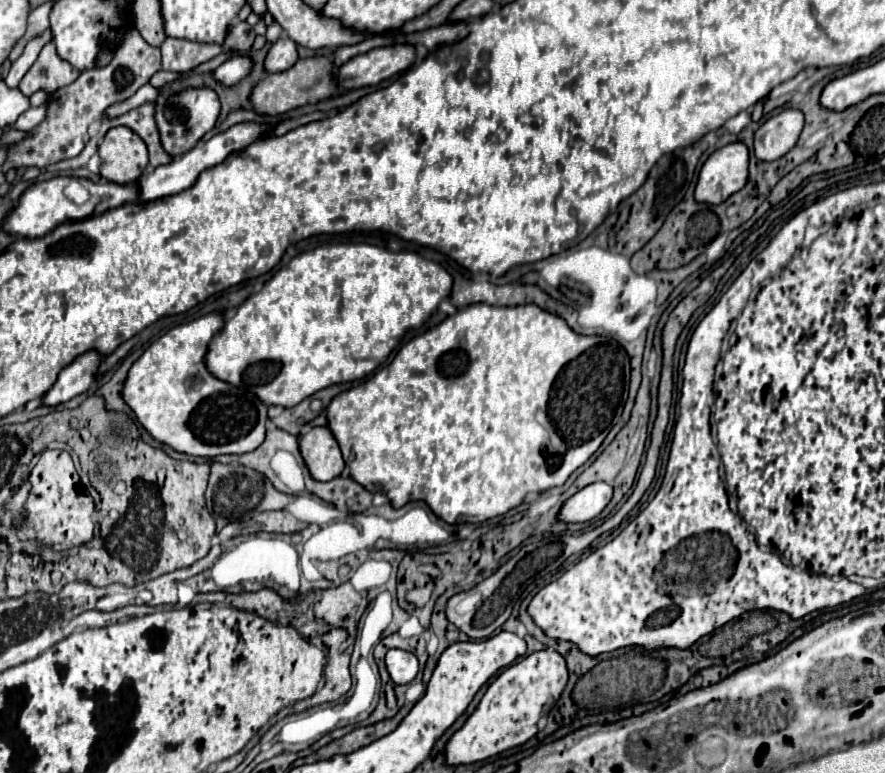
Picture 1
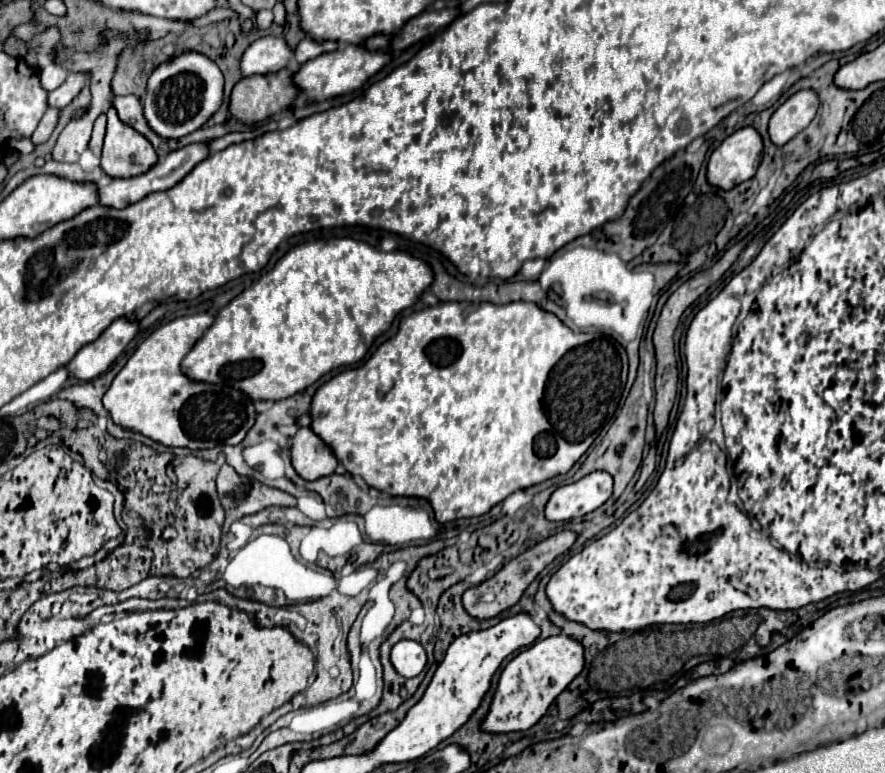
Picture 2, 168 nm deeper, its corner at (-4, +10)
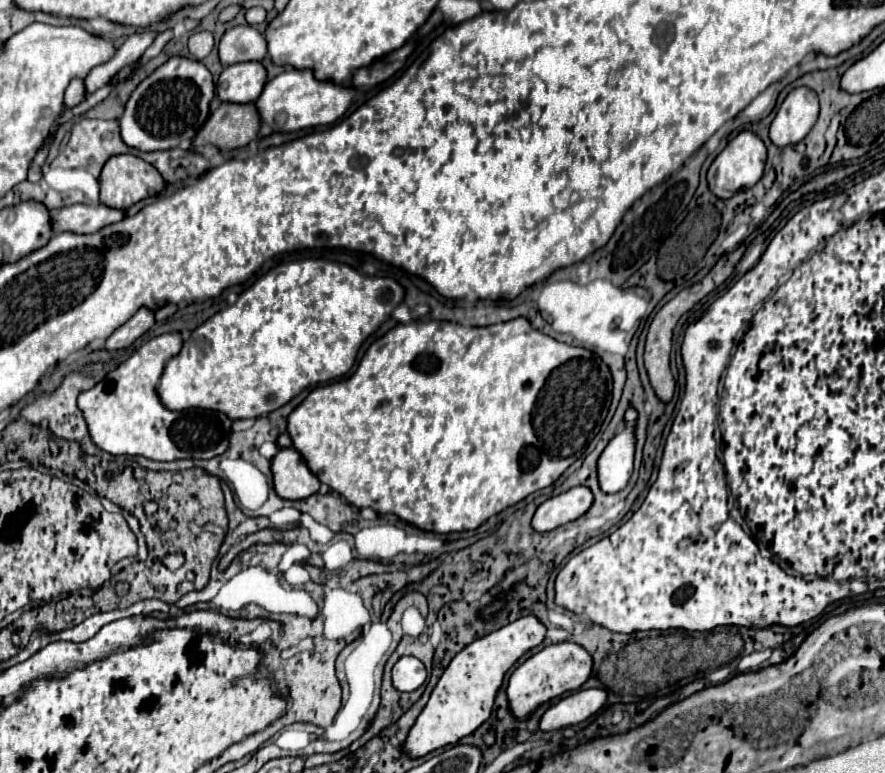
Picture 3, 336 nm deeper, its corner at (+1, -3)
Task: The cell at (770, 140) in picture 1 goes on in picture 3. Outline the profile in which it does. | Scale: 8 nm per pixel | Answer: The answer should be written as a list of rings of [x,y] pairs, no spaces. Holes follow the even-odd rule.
[[[805,87],[793,89],[785,97],[783,105],[779,107],[769,127],[769,137],[773,145],[787,147],[787,145],[793,145],[805,139],[805,135],[815,125],[817,115],[819,115],[817,95]]]

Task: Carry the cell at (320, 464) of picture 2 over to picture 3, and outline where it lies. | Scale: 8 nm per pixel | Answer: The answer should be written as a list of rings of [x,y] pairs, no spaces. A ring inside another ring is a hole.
[[[295,447],[279,449],[271,461],[271,471],[275,491],[283,499],[305,499],[321,487],[319,479],[311,473]]]

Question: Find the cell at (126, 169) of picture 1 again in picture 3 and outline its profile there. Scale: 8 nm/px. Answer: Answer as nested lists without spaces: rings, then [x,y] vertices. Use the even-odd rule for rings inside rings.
[[[113,155],[99,175],[101,203],[115,209],[129,209],[133,203],[157,195],[165,181],[157,169],[137,155]]]

